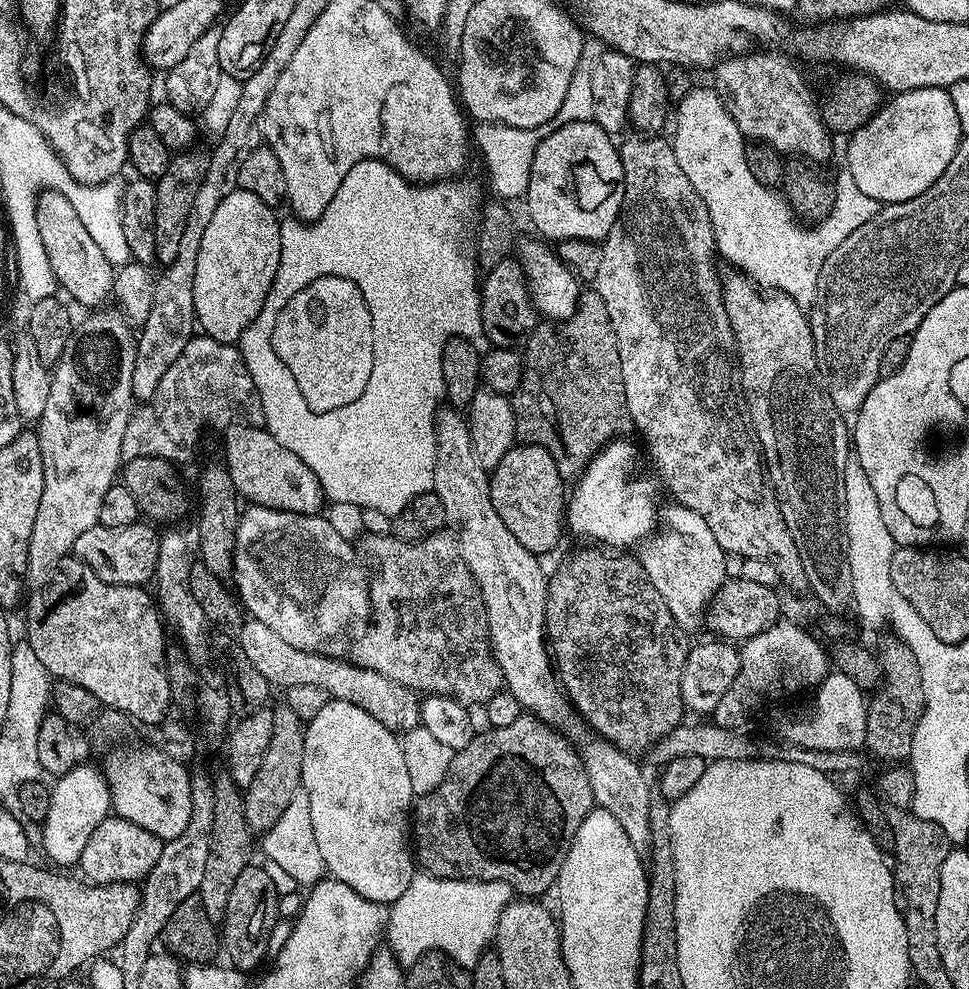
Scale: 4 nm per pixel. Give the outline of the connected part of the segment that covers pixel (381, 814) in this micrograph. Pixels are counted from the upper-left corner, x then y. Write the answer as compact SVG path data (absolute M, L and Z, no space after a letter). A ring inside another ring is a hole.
M329 699L328 704L323 706L312 720L307 721L304 730L304 753L302 754L300 782L306 798L310 798L310 822L314 826L314 838L318 841L318 850L322 853L322 862L327 875L331 879L340 880L346 886L350 886L350 890L362 894L362 898L375 904L391 906L398 898L402 898L406 886L410 886L412 877L417 875L418 868L414 863L414 848L410 843L410 817L414 807L414 793L410 774L406 770L406 758L402 754L402 746L397 733L382 726L381 722L372 718L365 710L359 709L358 706L351 705L346 701Z

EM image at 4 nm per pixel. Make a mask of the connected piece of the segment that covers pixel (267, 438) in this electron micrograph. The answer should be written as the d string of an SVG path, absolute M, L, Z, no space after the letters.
M233 422L223 429L224 454L222 460L227 464L230 478L237 493L244 496L252 504L261 504L274 510L286 510L294 514L317 515L326 504L326 497L314 470L298 458L298 454L290 454L282 442L256 428L253 424Z

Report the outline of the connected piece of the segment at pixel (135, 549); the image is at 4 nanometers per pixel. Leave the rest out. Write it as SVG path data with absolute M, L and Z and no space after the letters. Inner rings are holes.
M137 522L130 526L102 526L96 524L85 530L78 542L74 542L71 555L84 559L83 567L107 584L118 586L144 586L155 577L158 562L160 536L151 528L151 523Z

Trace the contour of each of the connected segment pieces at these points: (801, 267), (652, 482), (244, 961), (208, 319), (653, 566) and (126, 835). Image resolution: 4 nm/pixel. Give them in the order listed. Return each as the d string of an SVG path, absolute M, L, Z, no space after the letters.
M715 87L694 88L686 93L681 98L677 110L675 107L674 120L675 116L676 133L670 136L674 158L678 158L678 166L682 166L686 178L690 178L690 186L698 190L698 198L702 198L702 202L706 202L706 210L710 210L717 253L723 259L725 256L730 260L733 269L743 272L761 289L775 290L794 298L794 302L802 306L811 305L816 299L818 274L822 270L822 262L826 262L826 258L830 258L830 254L834 254L834 250L838 250L838 246L842 246L842 242L846 242L846 238L850 238L850 234L854 234L858 226L870 222L878 215L878 201L867 194L862 194L862 190L858 190L858 182L854 182L852 175L847 170L840 170L836 180L834 179L836 201L832 203L828 215L815 226L805 226L798 222L787 199L775 187L758 182L758 178L750 174L746 137L738 130L734 118L726 110Z
M624 439L608 441L592 457L575 481L576 489L573 492L571 489L566 500L566 524L570 532L612 550L631 549L628 548L631 544L647 541L653 535L658 524L656 495L662 492L657 477L648 476L649 465L641 445Z
M249 866L238 874L222 921L222 952L228 955L227 963L231 967L251 973L252 968L263 962L272 940L272 927L276 924L276 900L278 893L274 890L274 882L270 882L270 874L266 874L263 866Z
M235 188L226 198L222 198L218 210L210 217L206 225L206 234L202 234L202 246L198 246L198 266L194 269L194 310L196 324L203 335L220 336L220 340L232 340L248 320L264 304L264 293L270 290L272 278L278 274L280 253L276 245L276 233L282 229L276 221L273 205L262 202L250 190Z
M675 502L669 505L669 508L662 512L660 536L658 532L647 541L648 549L642 554L639 553L638 559L650 582L654 582L654 590L658 590L666 606L670 606L670 614L674 614L676 625L683 628L685 633L692 634L699 624L701 627L705 623L709 604L729 575L729 561L722 546L718 546L714 539L710 526L706 526L702 514L694 514L694 510Z
M110 814L90 834L90 842L86 842L86 850L82 850L78 868L82 870L83 879L93 884L131 884L143 881L144 877L154 870L154 862L164 849L164 841L159 840L150 830L142 830L142 826L134 826L126 818Z

